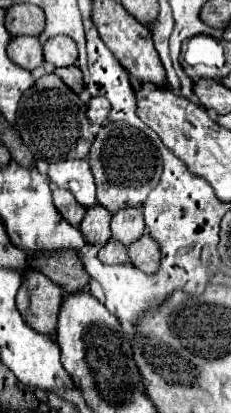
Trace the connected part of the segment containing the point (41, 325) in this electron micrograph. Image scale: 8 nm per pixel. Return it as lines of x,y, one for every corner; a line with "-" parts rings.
27,270
17,294
17,308
23,320
37,332
55,336
57,316
63,304
63,290
37,270

